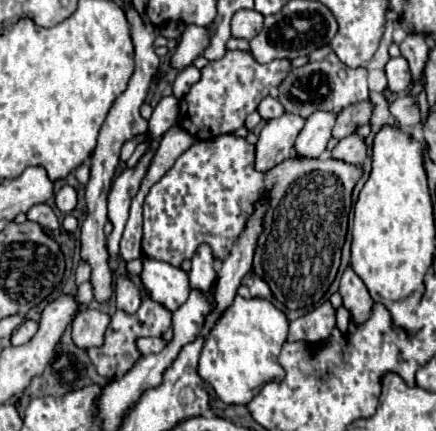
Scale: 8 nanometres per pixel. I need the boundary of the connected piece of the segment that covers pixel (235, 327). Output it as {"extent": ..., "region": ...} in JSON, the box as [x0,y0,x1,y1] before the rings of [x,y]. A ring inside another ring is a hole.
{"extent":[198,296,288,406],"region":[[[236,296],[234,304],[224,312],[212,328],[206,346],[200,354],[198,372],[214,388],[218,398],[226,404],[246,406],[266,382],[280,382],[284,370],[278,364],[280,350],[288,336],[288,318],[262,298]]]}

